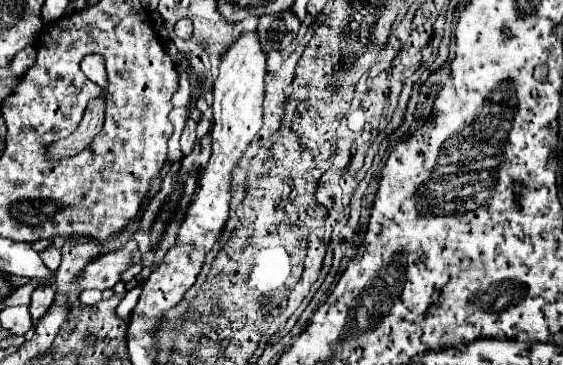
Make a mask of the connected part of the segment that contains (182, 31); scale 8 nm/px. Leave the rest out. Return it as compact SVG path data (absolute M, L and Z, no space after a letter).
M188 17L178 19L178 21L176 21L174 31L176 31L176 35L178 35L178 37L182 37L182 39L190 39L190 37L192 37L192 21L190 21Z

